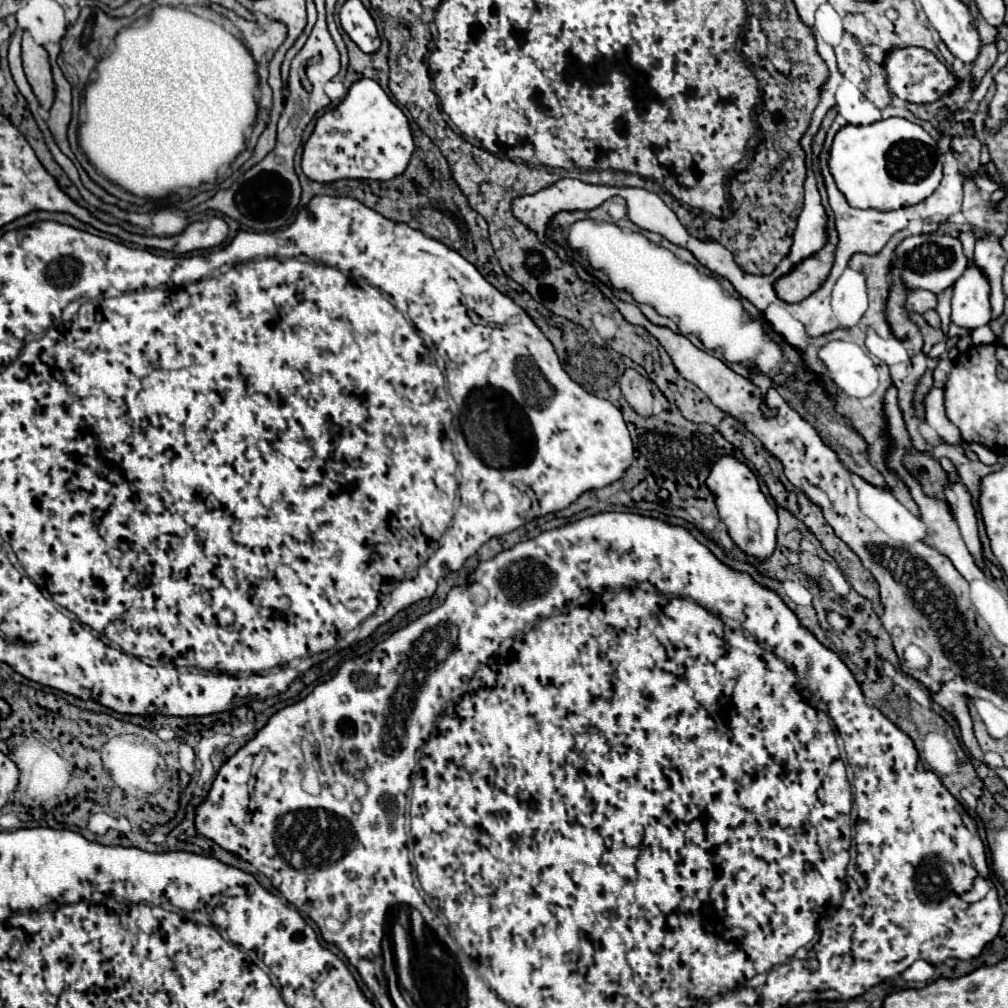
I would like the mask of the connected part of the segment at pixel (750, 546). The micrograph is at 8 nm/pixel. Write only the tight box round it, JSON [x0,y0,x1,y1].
[707,455,779,561]

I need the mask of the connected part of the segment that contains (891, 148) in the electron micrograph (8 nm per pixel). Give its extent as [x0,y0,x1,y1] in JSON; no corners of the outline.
[829,119,941,211]

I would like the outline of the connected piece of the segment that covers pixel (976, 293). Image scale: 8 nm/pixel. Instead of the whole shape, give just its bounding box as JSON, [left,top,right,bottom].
[951,265,991,329]

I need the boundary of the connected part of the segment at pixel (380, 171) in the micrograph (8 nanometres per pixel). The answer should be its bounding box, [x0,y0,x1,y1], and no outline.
[301,79,415,183]

